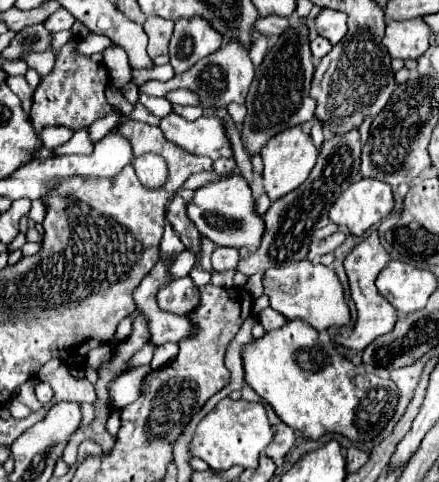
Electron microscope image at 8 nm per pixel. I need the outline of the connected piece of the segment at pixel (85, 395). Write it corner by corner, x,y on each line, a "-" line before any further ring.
49,360
49,364
45,364
41,368
41,372
37,372
37,378
43,382
49,382
55,396
51,400
51,404
57,404
61,400
71,400
71,402
97,402
97,394
93,390
93,384
83,378
77,380
67,372
67,364
61,364
61,360

